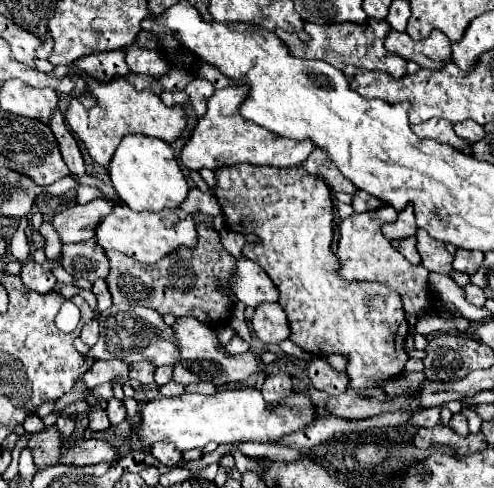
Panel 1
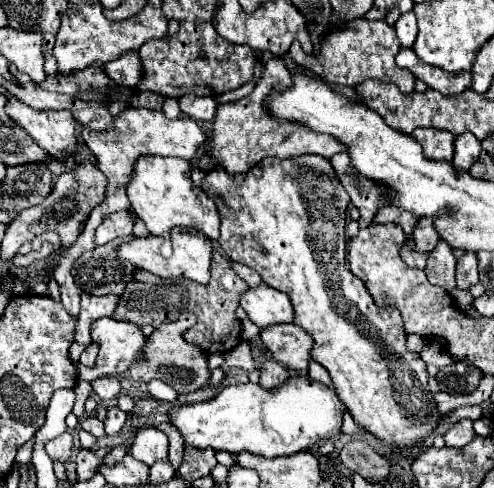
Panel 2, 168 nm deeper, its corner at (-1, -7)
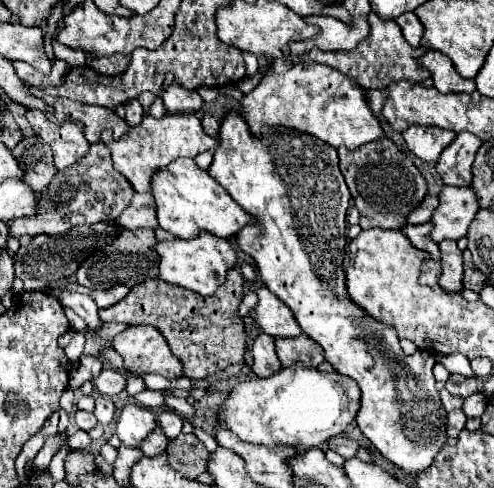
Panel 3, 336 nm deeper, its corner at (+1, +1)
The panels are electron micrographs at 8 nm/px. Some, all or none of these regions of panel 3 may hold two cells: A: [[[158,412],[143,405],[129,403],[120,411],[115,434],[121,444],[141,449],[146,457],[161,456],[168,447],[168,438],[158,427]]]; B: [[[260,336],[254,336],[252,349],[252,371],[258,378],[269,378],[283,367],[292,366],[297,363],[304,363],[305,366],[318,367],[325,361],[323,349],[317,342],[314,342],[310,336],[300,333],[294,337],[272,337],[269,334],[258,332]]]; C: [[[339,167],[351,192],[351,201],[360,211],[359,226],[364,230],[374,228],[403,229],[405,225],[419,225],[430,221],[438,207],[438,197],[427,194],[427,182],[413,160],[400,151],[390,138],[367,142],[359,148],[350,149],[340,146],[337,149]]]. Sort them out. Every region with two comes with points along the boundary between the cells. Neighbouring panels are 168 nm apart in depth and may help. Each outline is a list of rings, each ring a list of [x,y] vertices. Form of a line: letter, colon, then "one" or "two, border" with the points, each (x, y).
A: two, border (157, 427), (141, 443), (141, 448)
B: two, border (274, 337), (275, 354), (283, 366)
C: two, border (427, 194), (407, 215), (407, 224)

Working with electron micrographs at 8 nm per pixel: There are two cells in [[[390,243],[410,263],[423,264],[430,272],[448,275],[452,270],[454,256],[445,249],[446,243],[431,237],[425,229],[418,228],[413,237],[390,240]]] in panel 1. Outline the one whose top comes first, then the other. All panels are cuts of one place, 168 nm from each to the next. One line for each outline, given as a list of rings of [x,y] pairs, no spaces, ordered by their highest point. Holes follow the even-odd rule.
[[[425,229],[416,231],[416,248],[419,252],[421,264],[430,272],[448,275],[452,270],[454,256],[445,249],[444,241],[431,237]]]
[[[407,237],[405,239],[399,240],[390,240],[391,246],[395,248],[396,251],[399,251],[403,257],[406,257],[410,263],[415,265],[420,265],[421,260],[419,252],[416,248],[416,237]]]

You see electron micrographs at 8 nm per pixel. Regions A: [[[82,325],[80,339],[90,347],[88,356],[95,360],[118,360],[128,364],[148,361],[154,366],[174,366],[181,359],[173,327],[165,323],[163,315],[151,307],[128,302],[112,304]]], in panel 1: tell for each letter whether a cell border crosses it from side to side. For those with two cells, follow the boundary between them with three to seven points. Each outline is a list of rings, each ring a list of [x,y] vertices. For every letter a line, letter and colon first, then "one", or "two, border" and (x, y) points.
A: two, border (95, 316), (99, 333), (92, 347)

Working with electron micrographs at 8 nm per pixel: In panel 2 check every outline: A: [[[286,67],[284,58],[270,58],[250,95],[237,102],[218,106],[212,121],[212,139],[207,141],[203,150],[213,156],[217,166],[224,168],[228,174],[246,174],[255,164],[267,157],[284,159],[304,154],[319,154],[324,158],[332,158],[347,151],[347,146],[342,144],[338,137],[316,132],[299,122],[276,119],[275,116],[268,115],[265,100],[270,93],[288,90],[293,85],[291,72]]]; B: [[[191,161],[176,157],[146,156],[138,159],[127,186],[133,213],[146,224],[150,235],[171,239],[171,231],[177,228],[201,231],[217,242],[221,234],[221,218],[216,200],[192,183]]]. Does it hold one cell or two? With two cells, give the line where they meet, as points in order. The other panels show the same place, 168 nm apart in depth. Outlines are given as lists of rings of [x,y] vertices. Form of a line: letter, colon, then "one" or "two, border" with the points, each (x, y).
A: one
B: one

